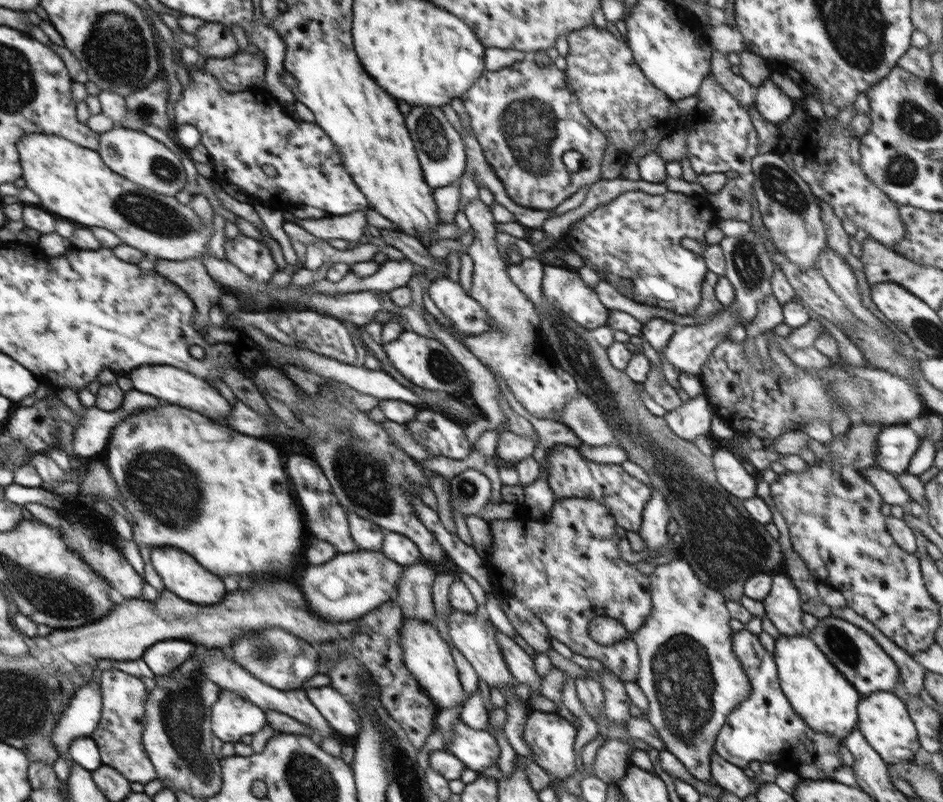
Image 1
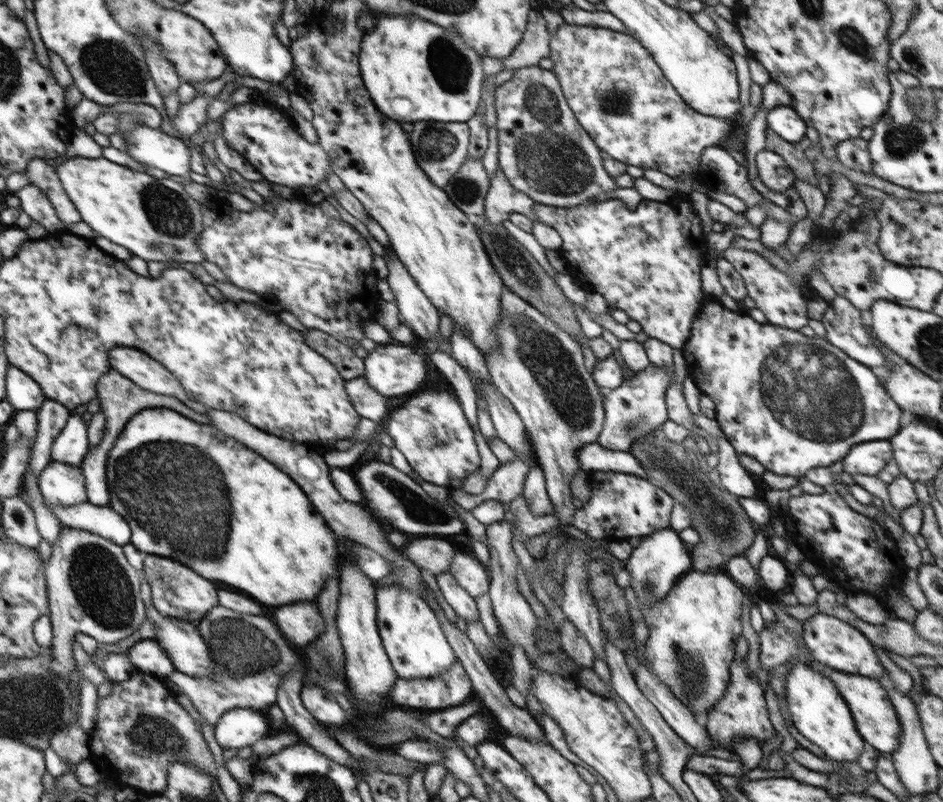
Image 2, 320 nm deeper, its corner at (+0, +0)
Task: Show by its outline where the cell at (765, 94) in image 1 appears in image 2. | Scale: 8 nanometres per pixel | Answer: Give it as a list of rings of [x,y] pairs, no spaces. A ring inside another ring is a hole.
[[[777,106],[766,113],[767,124],[778,136],[791,143],[805,143],[807,124],[791,106]]]

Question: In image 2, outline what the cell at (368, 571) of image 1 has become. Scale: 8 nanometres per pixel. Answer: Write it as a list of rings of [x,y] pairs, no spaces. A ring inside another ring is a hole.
[[[317,601],[280,606],[272,618],[281,635],[296,646],[305,646],[324,632],[325,622]]]

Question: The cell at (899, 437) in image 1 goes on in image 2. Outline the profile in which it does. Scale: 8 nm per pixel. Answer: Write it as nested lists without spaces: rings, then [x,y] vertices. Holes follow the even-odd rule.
[[[874,440],[854,445],[843,458],[843,471],[849,475],[877,476],[893,461],[889,440]]]

